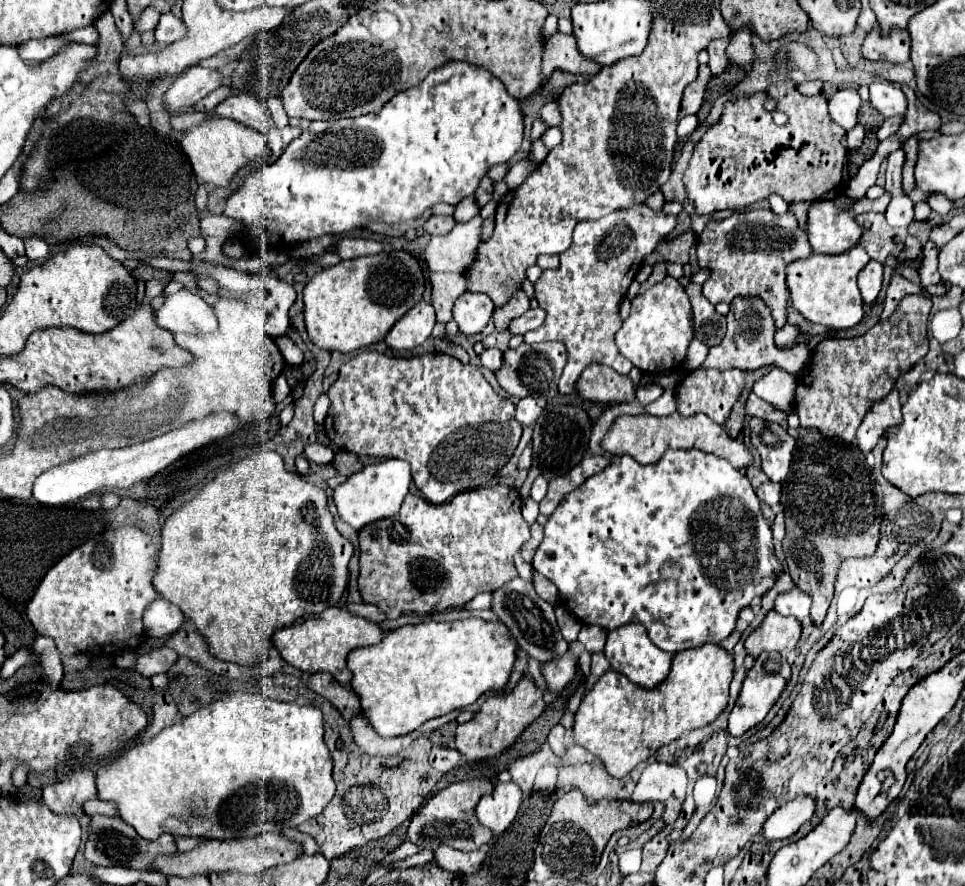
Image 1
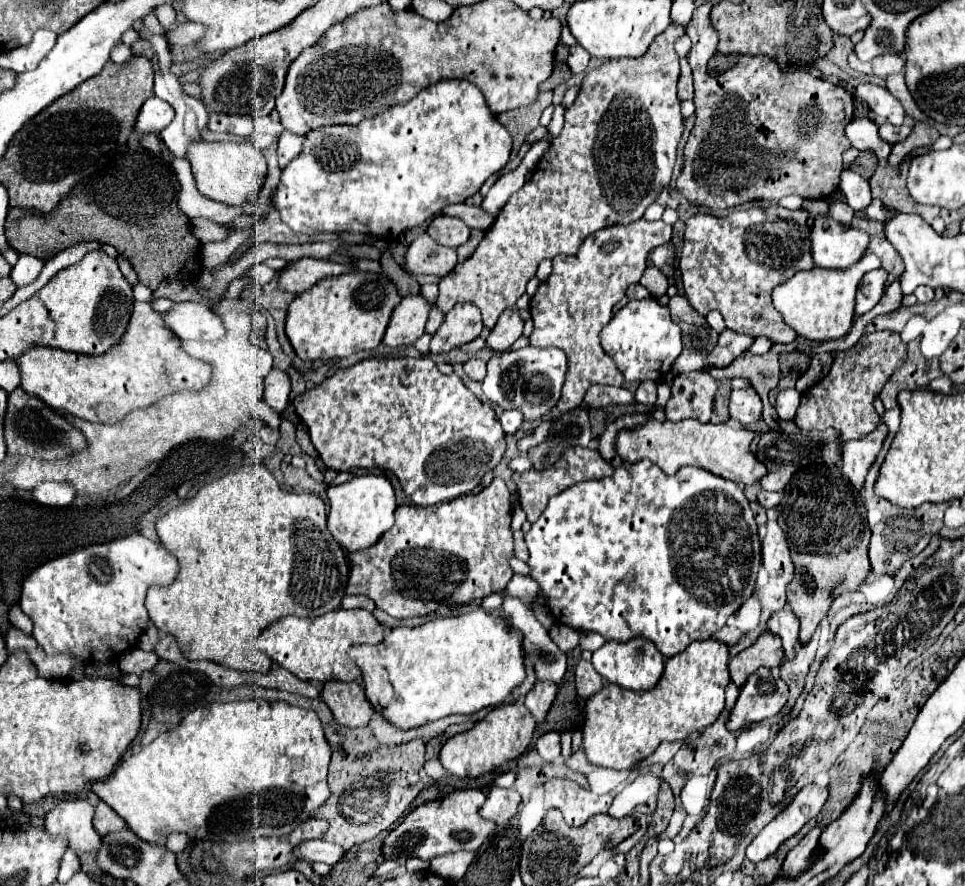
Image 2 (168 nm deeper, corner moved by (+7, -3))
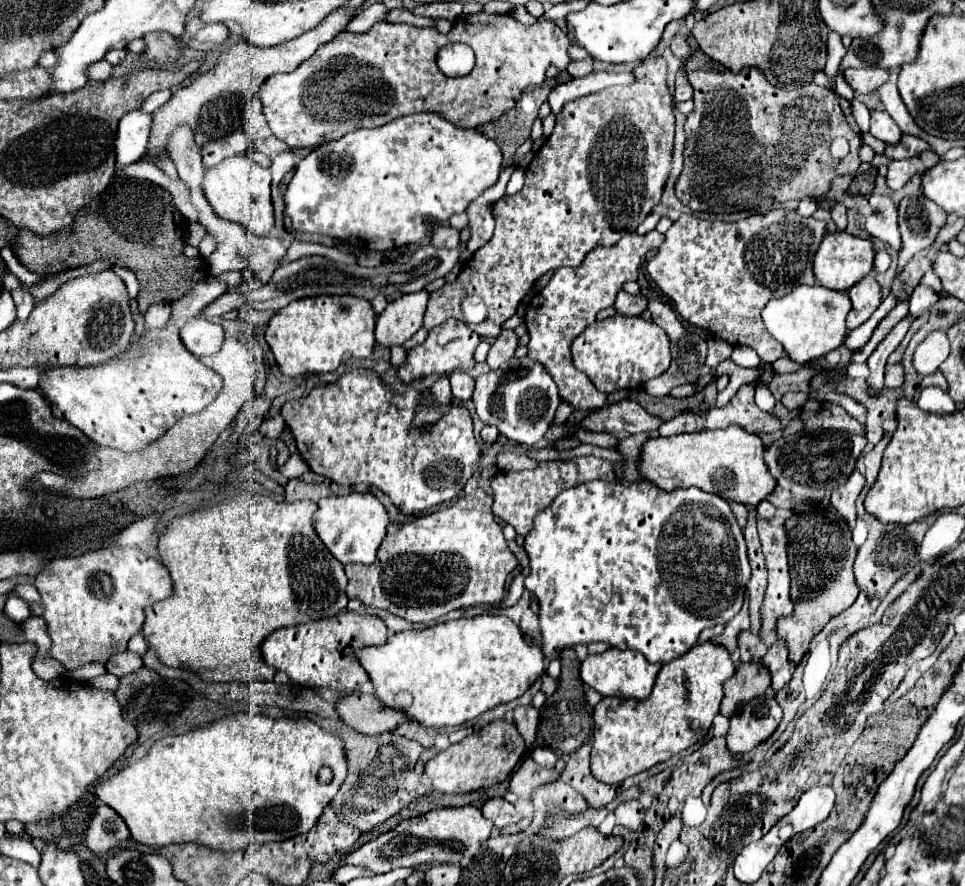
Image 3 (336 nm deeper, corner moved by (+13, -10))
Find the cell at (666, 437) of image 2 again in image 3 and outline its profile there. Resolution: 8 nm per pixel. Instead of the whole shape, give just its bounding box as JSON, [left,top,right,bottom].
[639,425,775,505]

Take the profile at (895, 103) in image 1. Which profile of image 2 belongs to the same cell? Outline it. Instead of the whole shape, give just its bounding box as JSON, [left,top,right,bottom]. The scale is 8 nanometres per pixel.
[857,84,905,126]

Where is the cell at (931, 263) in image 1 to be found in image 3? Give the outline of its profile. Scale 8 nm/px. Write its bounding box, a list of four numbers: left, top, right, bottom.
[901,285,939,329]

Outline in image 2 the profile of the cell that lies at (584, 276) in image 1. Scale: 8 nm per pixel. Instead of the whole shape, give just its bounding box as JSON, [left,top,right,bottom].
[529,218,671,412]

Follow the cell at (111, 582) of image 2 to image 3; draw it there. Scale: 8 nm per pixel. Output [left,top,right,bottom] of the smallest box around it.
[31,547,173,671]

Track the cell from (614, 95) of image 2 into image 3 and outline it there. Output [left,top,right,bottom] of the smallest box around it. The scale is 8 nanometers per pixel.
[423,59,673,339]

